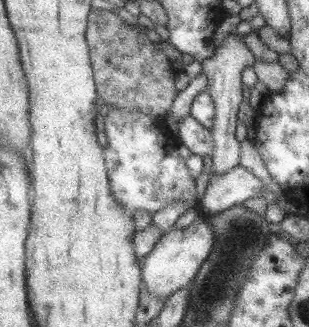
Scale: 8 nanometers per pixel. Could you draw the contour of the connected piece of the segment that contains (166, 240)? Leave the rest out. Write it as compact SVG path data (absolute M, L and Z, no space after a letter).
M203 217L183 229L173 228L164 233L142 260L141 277L148 292L156 298L168 298L181 288L187 288L192 282L200 265L207 259L215 242L212 227L205 222Z

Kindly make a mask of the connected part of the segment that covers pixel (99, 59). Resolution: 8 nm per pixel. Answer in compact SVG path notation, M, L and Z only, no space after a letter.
M91 8L87 23L86 40L89 46L91 65L98 95L106 105L116 108L140 111L154 118L166 117L171 110L178 91L174 76L180 69L174 69L173 62L154 45L148 36L134 26L128 25L114 12Z

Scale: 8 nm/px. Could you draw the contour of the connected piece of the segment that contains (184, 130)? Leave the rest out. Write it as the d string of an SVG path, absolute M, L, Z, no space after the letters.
M191 114L179 122L178 140L194 154L206 156L206 154L212 155L214 152L212 133Z

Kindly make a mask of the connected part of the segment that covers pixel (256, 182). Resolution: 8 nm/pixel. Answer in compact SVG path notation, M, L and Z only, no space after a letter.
M235 166L224 174L213 174L206 192L197 206L202 213L220 212L243 203L248 198L262 196L263 182L243 166Z

